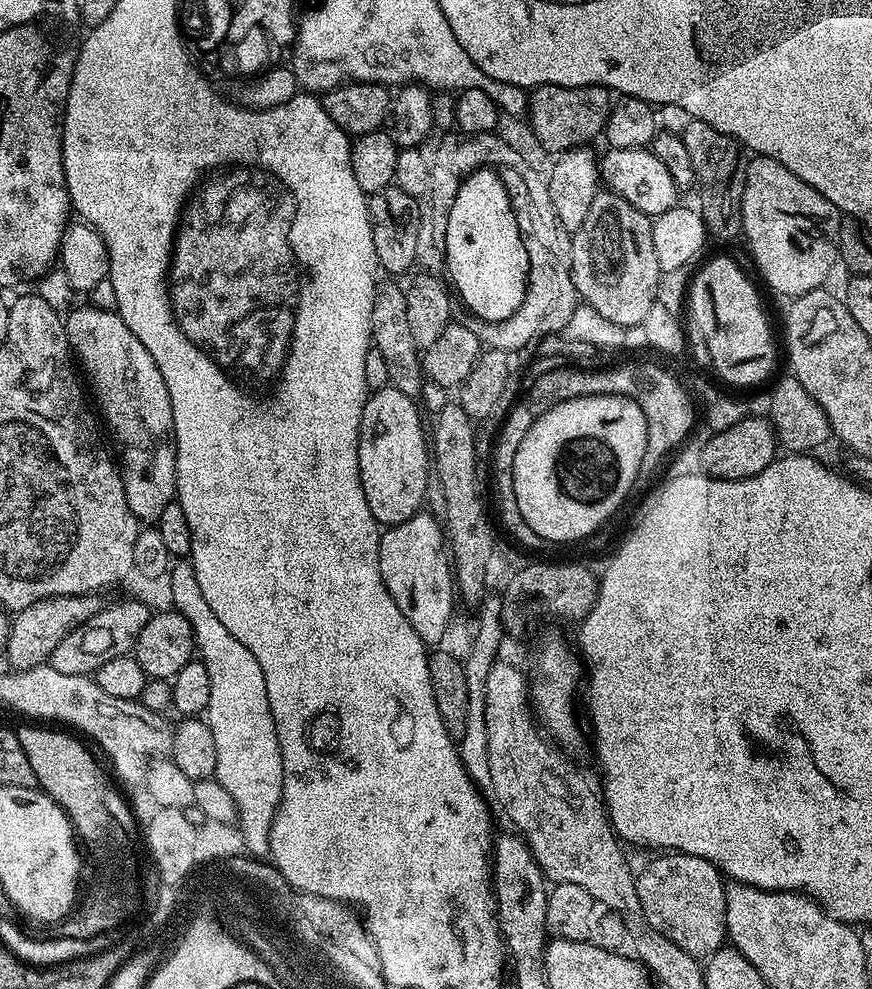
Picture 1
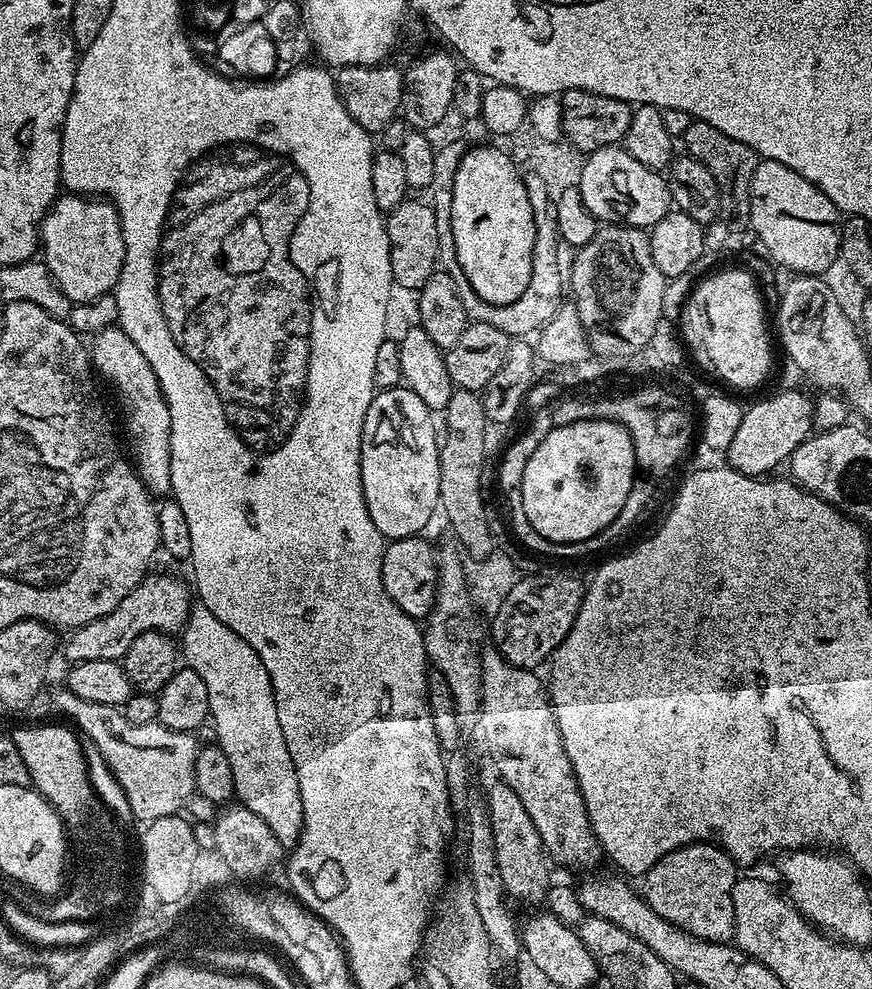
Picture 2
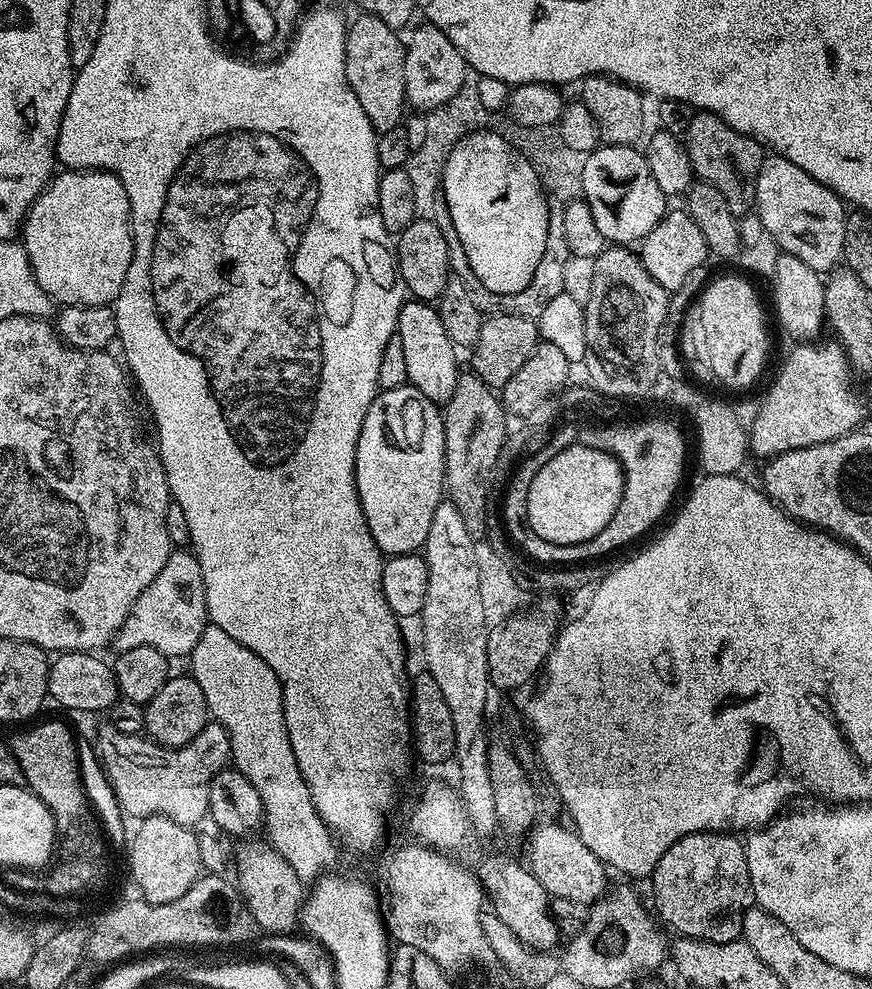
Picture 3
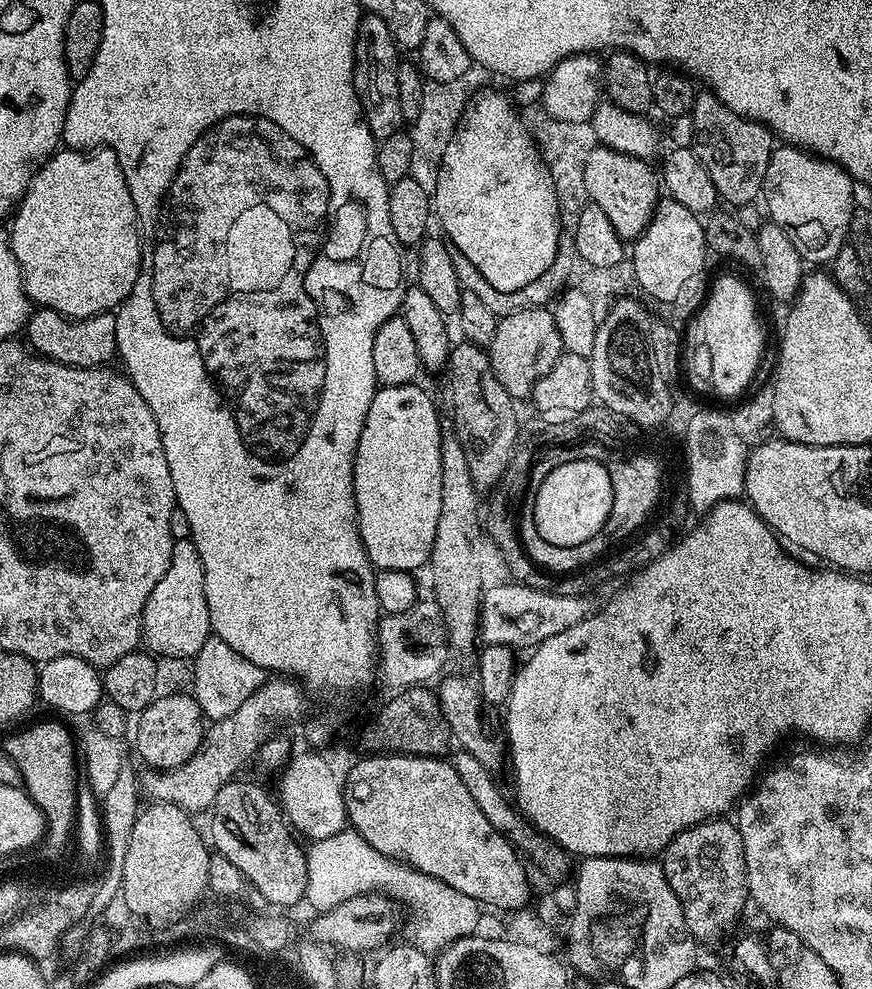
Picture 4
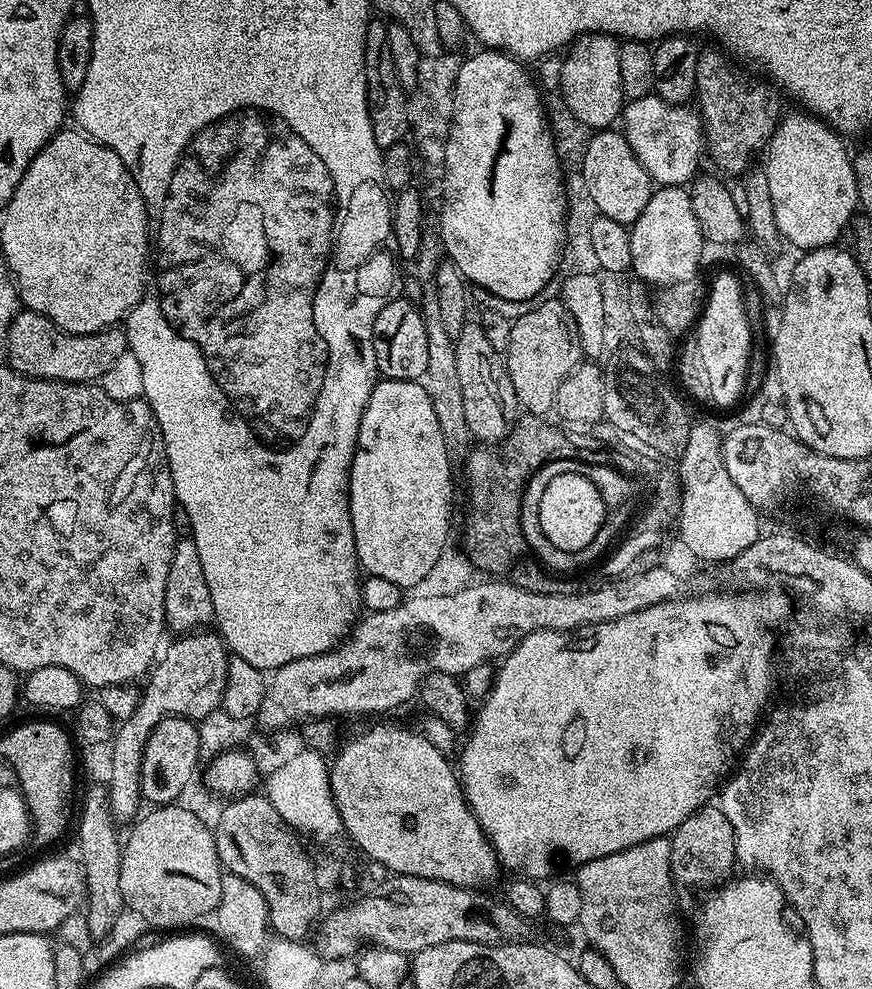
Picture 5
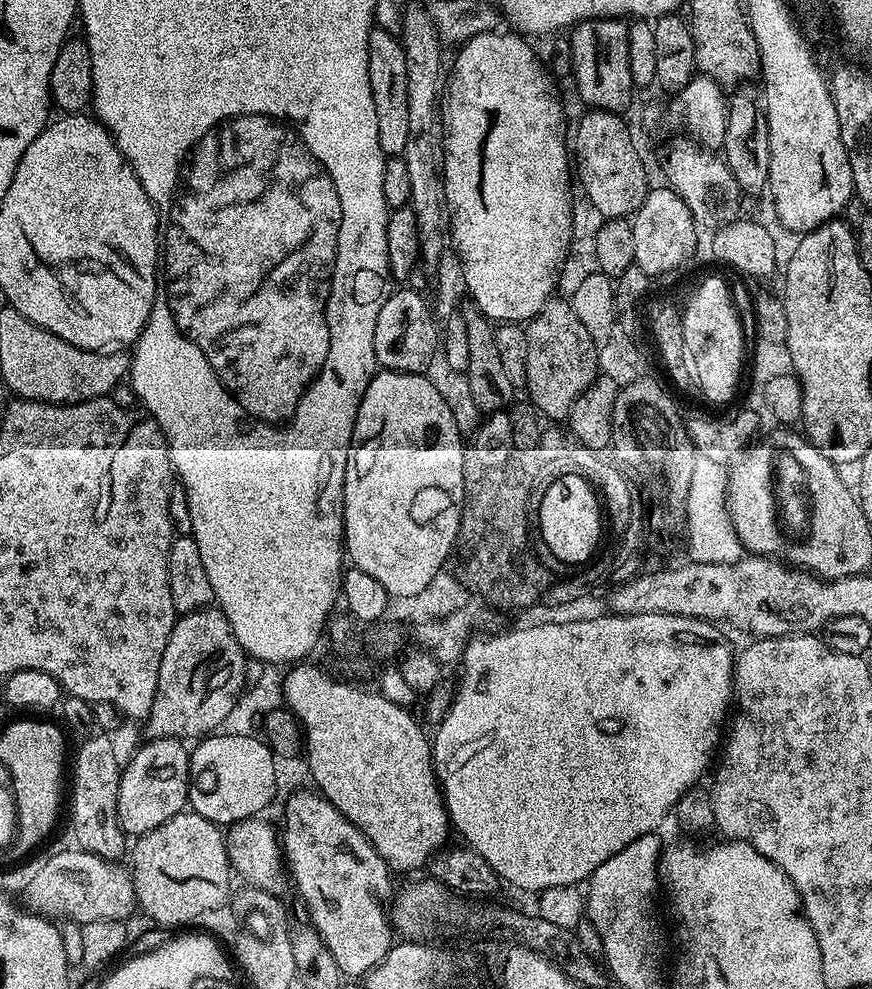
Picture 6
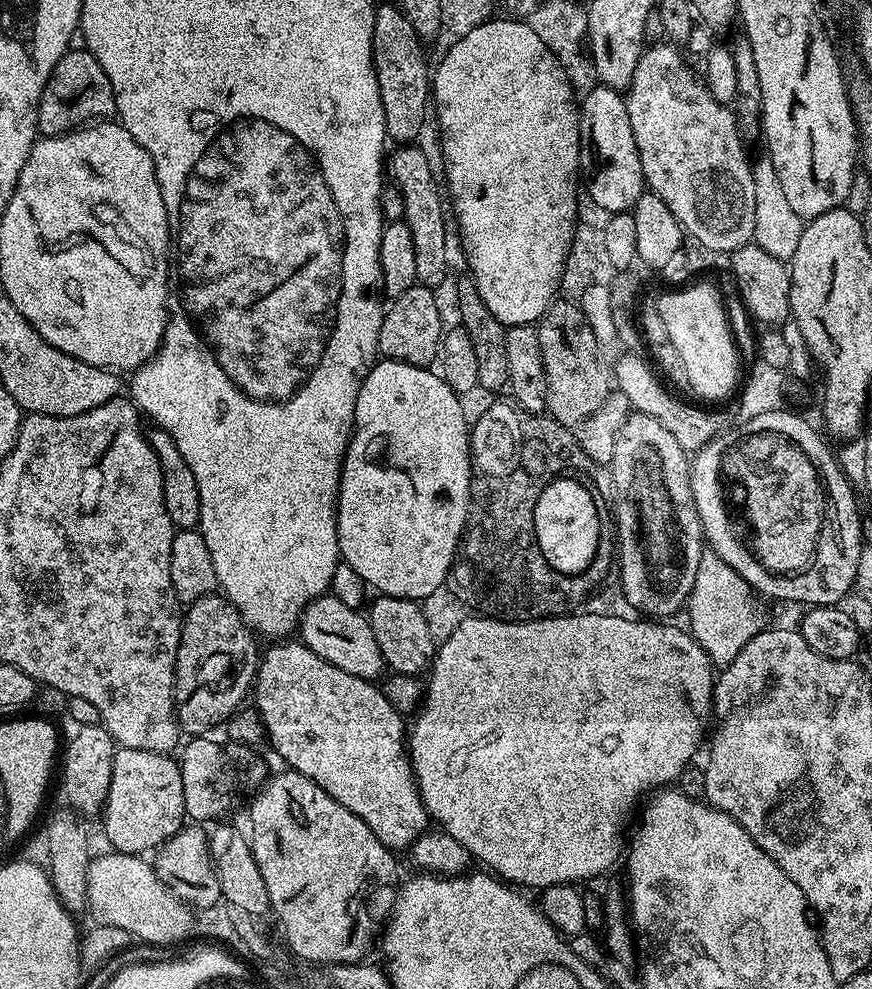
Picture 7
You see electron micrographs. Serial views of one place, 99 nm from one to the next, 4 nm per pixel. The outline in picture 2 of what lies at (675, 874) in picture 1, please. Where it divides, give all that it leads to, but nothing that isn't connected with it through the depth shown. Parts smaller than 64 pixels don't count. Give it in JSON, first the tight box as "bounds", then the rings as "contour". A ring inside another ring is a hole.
{"bounds":[642,844,738,944],"contour":[[[687,844],[670,854],[666,854],[642,877],[644,901],[666,922],[715,944],[727,944],[734,937],[734,898],[732,891],[738,879],[738,865],[723,848],[717,844]]]}

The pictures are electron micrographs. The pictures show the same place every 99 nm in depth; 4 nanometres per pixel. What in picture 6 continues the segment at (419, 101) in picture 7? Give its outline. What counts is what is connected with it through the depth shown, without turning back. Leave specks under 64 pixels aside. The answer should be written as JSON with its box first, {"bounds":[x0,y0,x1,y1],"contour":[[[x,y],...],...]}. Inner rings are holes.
{"bounds":[368,26,410,157],"contour":[[[377,26],[373,27],[368,39],[368,69],[370,90],[374,94],[374,114],[378,114],[378,146],[382,146],[385,157],[403,157],[410,138],[406,54],[395,35]]]}

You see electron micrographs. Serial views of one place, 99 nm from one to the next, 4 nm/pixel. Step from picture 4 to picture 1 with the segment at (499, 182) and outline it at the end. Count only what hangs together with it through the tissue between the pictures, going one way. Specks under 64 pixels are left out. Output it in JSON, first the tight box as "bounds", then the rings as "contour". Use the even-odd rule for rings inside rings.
{"bounds":[442,172,528,324],"contour":[[[484,172],[484,175],[471,173],[461,183],[453,206],[449,208],[449,222],[446,223],[445,248],[442,259],[448,263],[449,277],[447,276],[447,279],[458,300],[458,295],[460,295],[461,302],[468,307],[467,311],[478,318],[489,320],[492,324],[503,324],[515,314],[528,293],[528,250],[524,245],[523,236],[519,232],[513,203],[509,187],[501,187],[500,184],[496,184],[496,180],[492,180],[492,176],[488,176],[488,172]]]}

